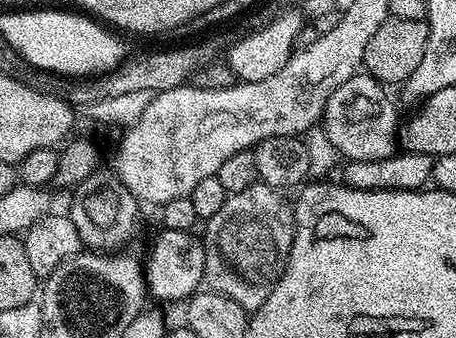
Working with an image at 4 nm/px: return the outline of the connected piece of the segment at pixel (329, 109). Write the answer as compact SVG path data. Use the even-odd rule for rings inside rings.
M358 72L331 92L331 100L327 100L321 113L320 125L325 126L325 134L321 128L314 128L305 138L314 175L328 175L325 173L332 168L337 150L345 160L387 160L387 156L398 153L399 118L397 122L397 110L385 90L388 89L370 74ZM333 146L337 146L337 150Z

